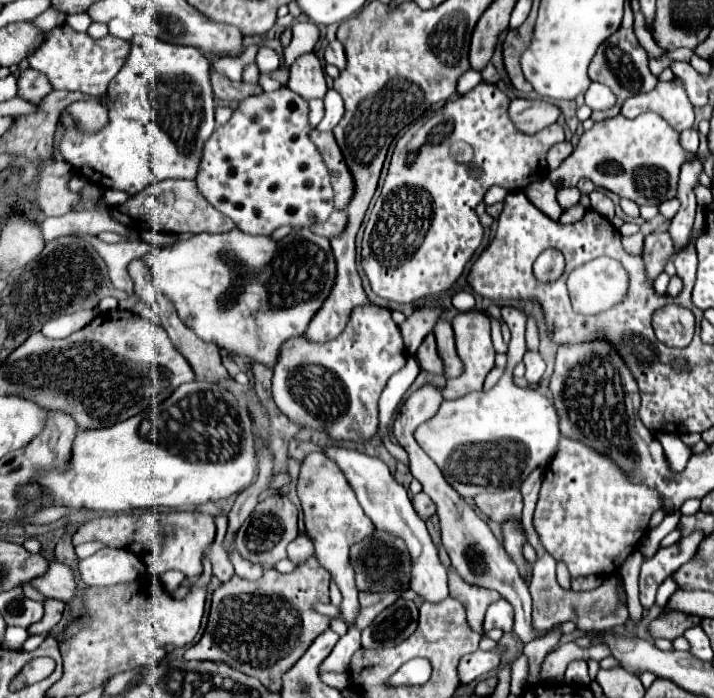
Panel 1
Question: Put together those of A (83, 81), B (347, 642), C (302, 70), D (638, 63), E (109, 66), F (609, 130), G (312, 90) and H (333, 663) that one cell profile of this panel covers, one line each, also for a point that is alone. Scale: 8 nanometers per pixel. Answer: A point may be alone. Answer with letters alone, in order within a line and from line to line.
A E
B H
C G
D
F

